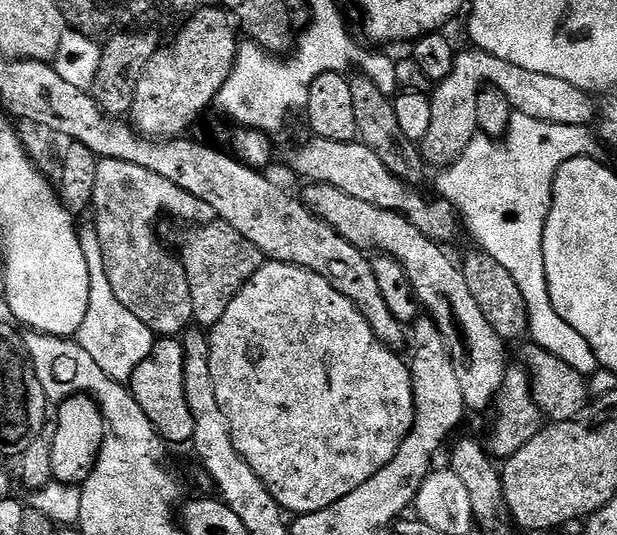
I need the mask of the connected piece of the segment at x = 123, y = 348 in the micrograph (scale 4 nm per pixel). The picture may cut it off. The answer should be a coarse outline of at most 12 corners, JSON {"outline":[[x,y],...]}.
{"outline":[[95,223],[80,224],[90,306],[78,343],[131,381],[154,334],[114,298]]}

